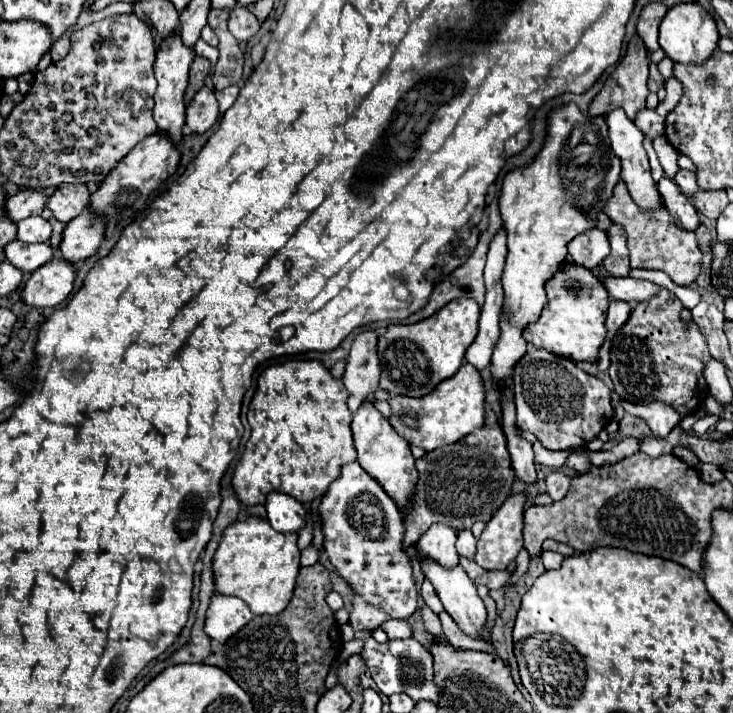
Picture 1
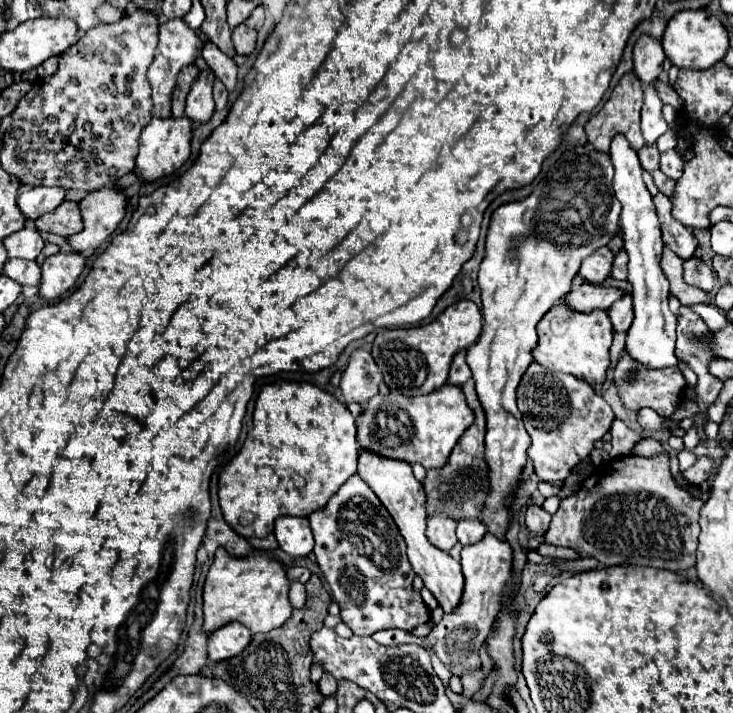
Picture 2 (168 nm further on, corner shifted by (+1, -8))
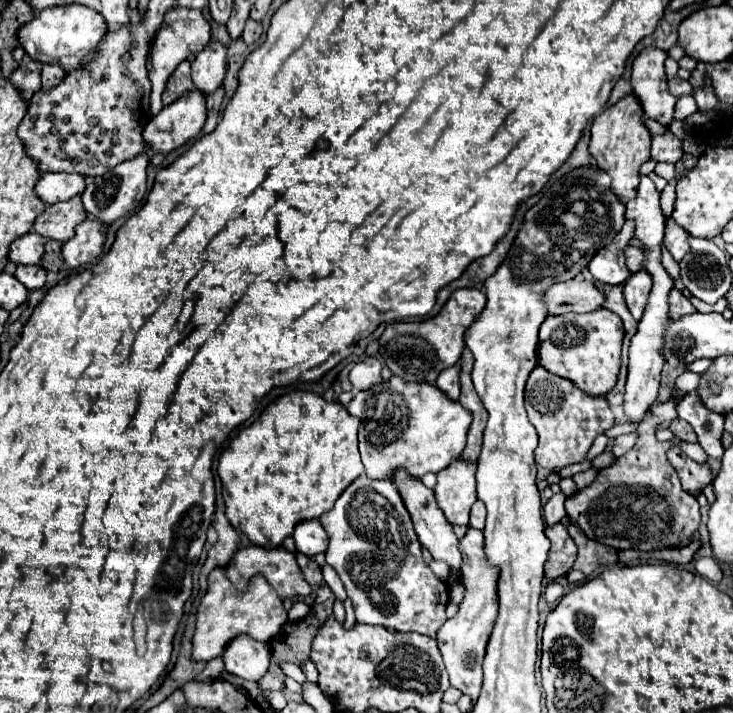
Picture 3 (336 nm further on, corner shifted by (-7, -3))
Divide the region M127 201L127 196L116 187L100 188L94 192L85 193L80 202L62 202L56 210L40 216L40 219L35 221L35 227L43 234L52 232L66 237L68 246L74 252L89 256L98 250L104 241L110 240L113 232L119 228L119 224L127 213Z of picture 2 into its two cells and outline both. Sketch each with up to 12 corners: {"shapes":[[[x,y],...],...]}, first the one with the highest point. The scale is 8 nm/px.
{"shapes":[[[116,187],[84,194],[83,230],[68,246],[92,255],[125,218],[127,196]],[[62,202],[35,227],[62,237],[83,230],[79,202]]]}

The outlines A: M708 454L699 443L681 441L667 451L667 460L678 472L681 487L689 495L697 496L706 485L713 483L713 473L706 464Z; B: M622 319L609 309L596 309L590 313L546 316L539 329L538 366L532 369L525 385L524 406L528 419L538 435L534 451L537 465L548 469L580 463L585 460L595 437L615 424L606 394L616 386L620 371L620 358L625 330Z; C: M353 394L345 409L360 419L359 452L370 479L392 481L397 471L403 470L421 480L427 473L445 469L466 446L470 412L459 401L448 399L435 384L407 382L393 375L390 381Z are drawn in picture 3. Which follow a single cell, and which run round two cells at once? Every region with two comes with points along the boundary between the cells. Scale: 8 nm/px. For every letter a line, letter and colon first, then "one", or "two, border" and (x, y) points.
A: two, border (679, 446), (683, 452), (696, 462), (705, 464)
B: two, border (538, 366), (541, 365), (554, 374), (567, 378), (589, 394), (604, 396)
C: one

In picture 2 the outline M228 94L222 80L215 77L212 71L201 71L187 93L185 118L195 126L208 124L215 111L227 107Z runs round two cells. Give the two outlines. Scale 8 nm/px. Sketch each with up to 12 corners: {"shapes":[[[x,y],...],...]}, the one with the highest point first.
{"shapes":[[[201,71],[187,93],[185,118],[203,126],[215,112],[212,71]],[[215,77],[213,98],[215,111],[228,105],[229,91],[222,80]]]}

